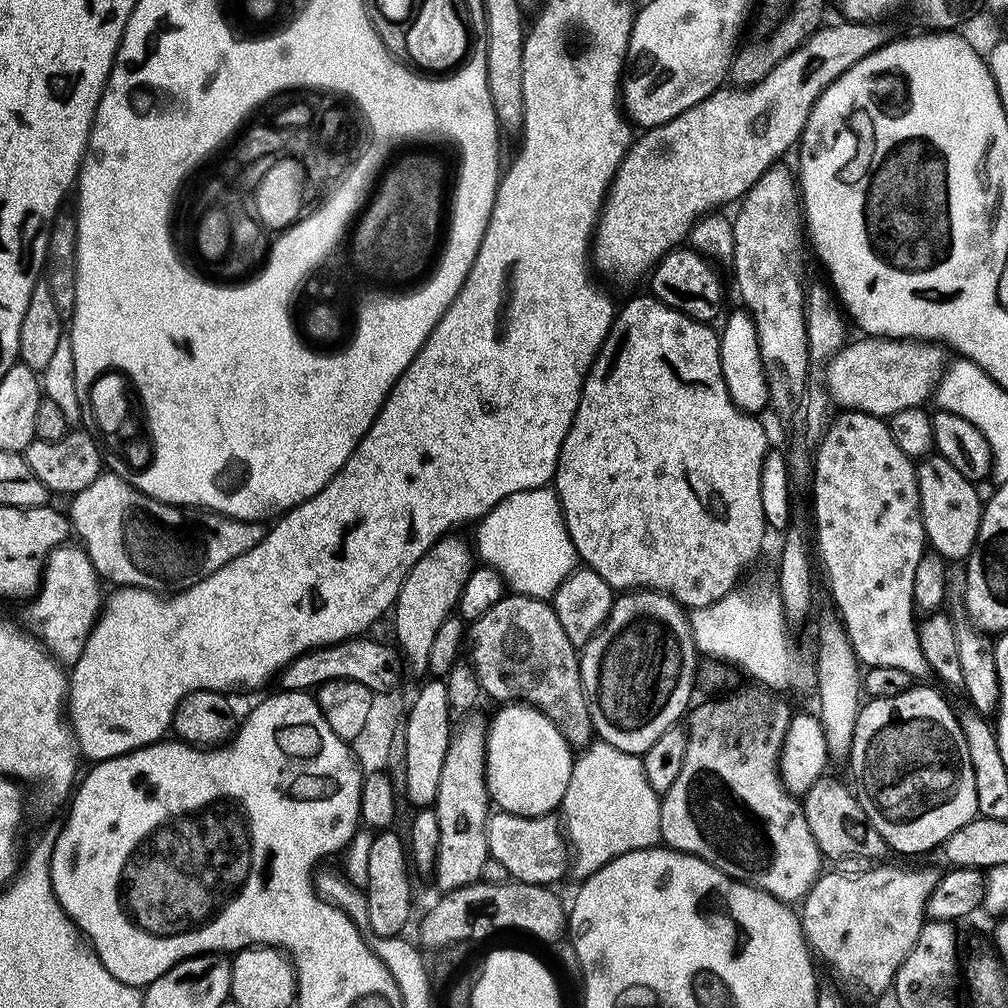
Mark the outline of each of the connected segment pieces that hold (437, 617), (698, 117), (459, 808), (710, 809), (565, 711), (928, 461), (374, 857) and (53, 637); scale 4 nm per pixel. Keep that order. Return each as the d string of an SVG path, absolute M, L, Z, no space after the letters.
M449 534L437 542L406 574L394 605L398 651L409 673L424 676L428 670L430 646L438 634L438 626L457 611L459 596L474 573L474 548L460 534Z
M839 22L840 24L832 24L821 26L808 37L806 43L798 46L798 50L794 50L786 58L782 58L782 62L778 62L778 66L774 66L774 70L770 70L770 74L766 74L766 78L762 78L762 82L757 84L749 84L743 88L740 86L721 86L712 92L702 102L698 102L694 106L690 106L690 110L686 110L682 114L678 114L670 122L659 124L656 128L650 128L641 131L639 135L633 139L632 147L629 148L624 160L618 166L616 175L612 178L612 184L608 187L608 194L604 198L604 207L600 210L600 219L596 222L596 230L592 237L590 245L590 260L593 265L596 264L609 276L612 280L636 280L639 276L647 277L652 269L660 263L660 259L673 248L679 248L689 239L693 226L699 222L708 213L715 213L717 210L723 209L723 204L739 201L743 198L756 182L760 179L763 172L769 167L776 164L781 159L780 155L787 150L788 147L795 145L800 139L800 135L804 133L804 127L808 121L810 110L814 106L814 102L818 102L818 98L826 90L826 86L830 86L842 74L846 74L846 70L850 70L850 66L854 66L862 58L866 58L866 54L870 54L874 50L883 48L890 39L890 33L883 28L880 22Z
M469 714L455 725L442 762L442 778L438 782L434 809L440 837L434 877L441 893L477 883L482 874L482 862L490 859L485 844L485 825L490 815L486 779L486 720L476 715Z
M760 686L753 687L738 693L737 696L724 696L721 700L708 700L705 704L700 705L697 703L687 713L682 770L678 770L678 778L674 778L674 786L670 786L670 790L663 793L660 802L660 839L667 847L675 851L685 852L710 862L710 866L722 870L733 880L740 880L744 884L751 884L753 888L760 888L763 892L769 892L776 900L800 902L803 901L812 888L812 884L822 872L822 867L820 867L822 853L810 834L810 826L804 818L801 801L785 788L784 782L780 778L780 745L784 743L784 735L789 722L792 721L794 708L791 708L783 700L783 695L773 694Z
M510 592L496 601L468 628L468 643L472 648L473 672L479 680L481 691L502 704L524 701L540 709L563 733L570 746L587 747L593 739L594 729L588 712L587 696L580 680L579 653L575 644L570 642L562 622L554 613L549 601L535 599L533 596L518 595Z
M928 454L916 464L916 481L920 495L920 516L924 520L924 535L931 551L944 557L945 561L967 561L972 555L972 548L976 545L978 530L980 529L980 513L982 511L982 496L976 493L977 485L967 480L939 454Z
M380 830L375 833L369 850L368 928L373 937L390 940L401 935L412 916L412 884L408 881L408 856L405 843L393 830Z
M63 544L49 554L40 587L24 612L25 631L34 637L52 659L70 668L81 657L104 601L102 582L83 547Z

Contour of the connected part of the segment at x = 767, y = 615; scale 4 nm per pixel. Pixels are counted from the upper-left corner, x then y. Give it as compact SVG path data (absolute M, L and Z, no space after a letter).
M769 583L758 585L752 592L734 590L718 602L710 606L691 609L689 624L692 628L692 637L697 649L704 655L710 654L711 659L740 666L746 673L756 678L765 689L774 692L784 692L790 678L790 640L788 638L788 623L784 617L784 608L781 605L781 596L775 587Z

